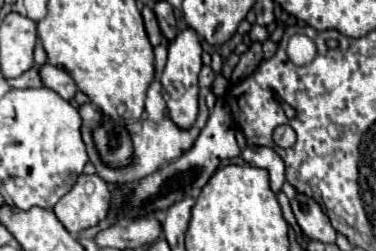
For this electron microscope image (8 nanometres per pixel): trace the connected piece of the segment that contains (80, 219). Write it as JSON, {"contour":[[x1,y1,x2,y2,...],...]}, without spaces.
{"contour":[[80,175,76,185,54,205,58,221,76,235,82,229,94,227,106,219,110,209,110,193,104,179,98,175]]}

